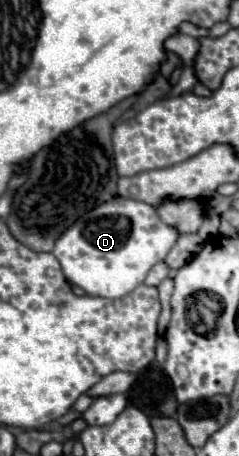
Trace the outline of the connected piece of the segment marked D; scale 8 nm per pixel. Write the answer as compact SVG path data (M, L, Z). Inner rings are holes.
M116 196L82 214L64 230L56 240L52 254L58 258L64 276L86 294L122 298L144 282L148 270L168 256L176 240L178 232L172 226L166 226L150 204Z

